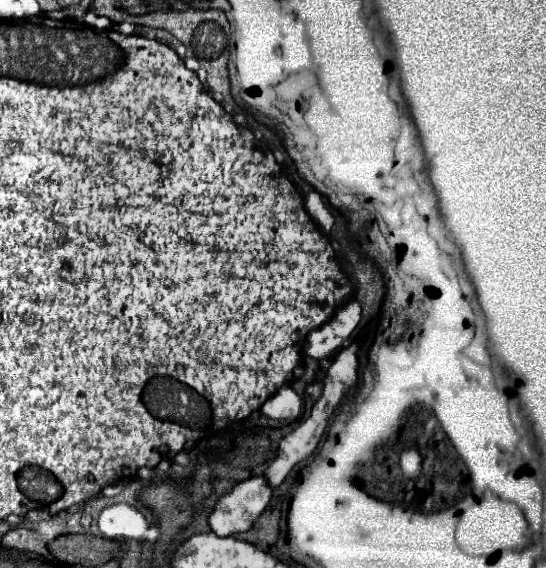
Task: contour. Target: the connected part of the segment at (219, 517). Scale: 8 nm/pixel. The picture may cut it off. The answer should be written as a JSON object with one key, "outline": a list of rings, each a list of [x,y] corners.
{"outline":[[[264,476],[244,480],[232,488],[214,506],[208,516],[210,528],[218,536],[232,536],[248,532],[256,518],[266,510],[272,498],[272,486]]]}

